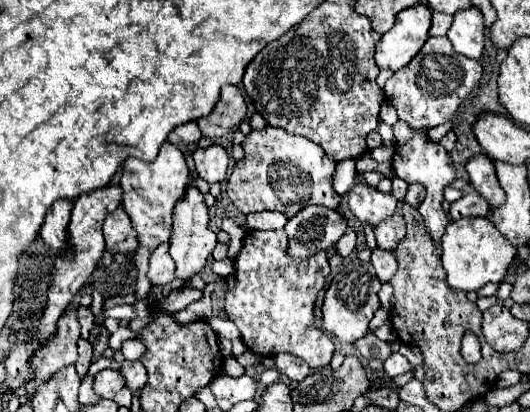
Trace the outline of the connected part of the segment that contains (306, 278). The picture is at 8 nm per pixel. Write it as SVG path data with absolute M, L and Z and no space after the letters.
M249 230L243 238L243 246L239 254L233 258L233 264L235 264L235 288L227 290L225 294L225 312L229 320L239 328L245 346L259 356L275 356L279 352L289 352L305 360L313 370L327 366L335 352L335 344L325 332L321 332L315 326L315 314L313 314L317 294L323 288L325 278L329 276L327 252L319 250L317 254L305 260L291 258L287 254L285 230L269 230L269 232Z

